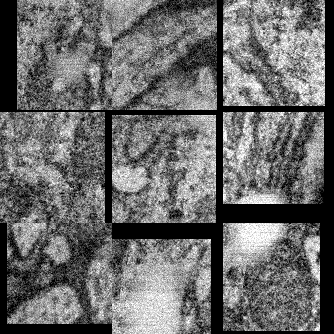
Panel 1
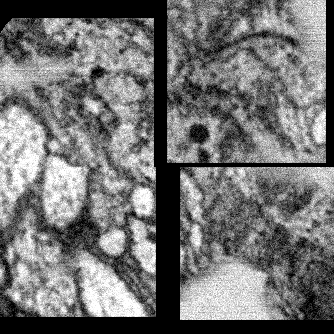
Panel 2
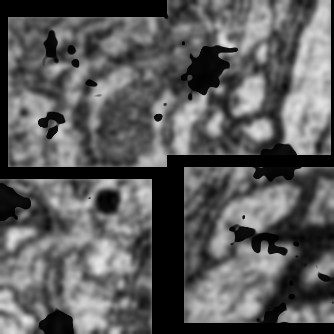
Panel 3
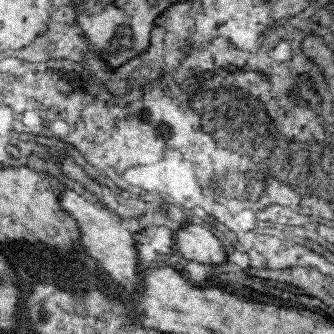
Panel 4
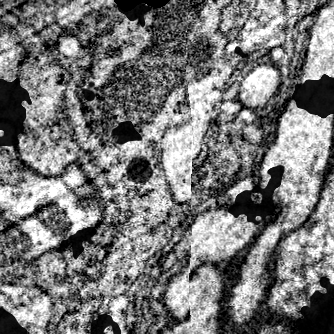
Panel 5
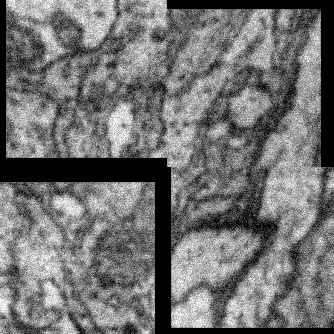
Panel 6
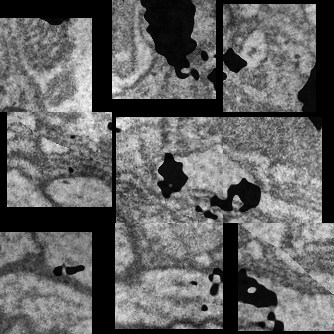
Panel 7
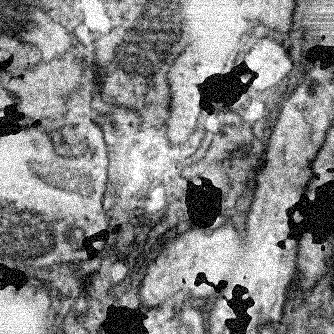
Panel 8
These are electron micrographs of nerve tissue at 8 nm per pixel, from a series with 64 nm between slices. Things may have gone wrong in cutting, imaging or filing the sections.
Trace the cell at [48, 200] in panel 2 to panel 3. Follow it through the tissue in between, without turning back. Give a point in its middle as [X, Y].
[249, 216]

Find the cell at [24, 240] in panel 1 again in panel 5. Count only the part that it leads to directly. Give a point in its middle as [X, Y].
[258, 89]

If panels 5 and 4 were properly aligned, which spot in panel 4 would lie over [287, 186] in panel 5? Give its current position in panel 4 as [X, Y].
[150, 294]

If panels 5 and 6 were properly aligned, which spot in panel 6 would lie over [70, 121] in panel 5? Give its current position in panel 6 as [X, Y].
[59, 282]

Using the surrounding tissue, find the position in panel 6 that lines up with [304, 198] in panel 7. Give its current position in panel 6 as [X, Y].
[230, 22]

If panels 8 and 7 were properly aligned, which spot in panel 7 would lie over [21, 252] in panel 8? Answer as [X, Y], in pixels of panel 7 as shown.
[28, 46]

